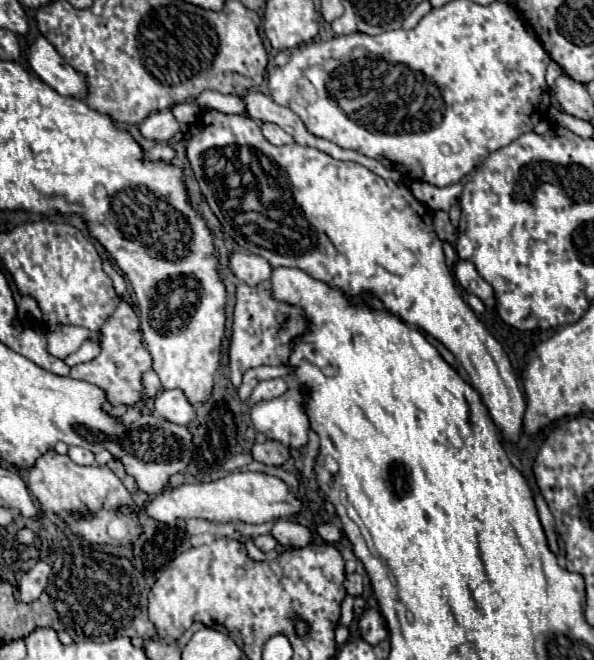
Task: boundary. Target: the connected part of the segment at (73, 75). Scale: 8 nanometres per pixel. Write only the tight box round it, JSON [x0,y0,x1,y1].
[29,35,87,97]

